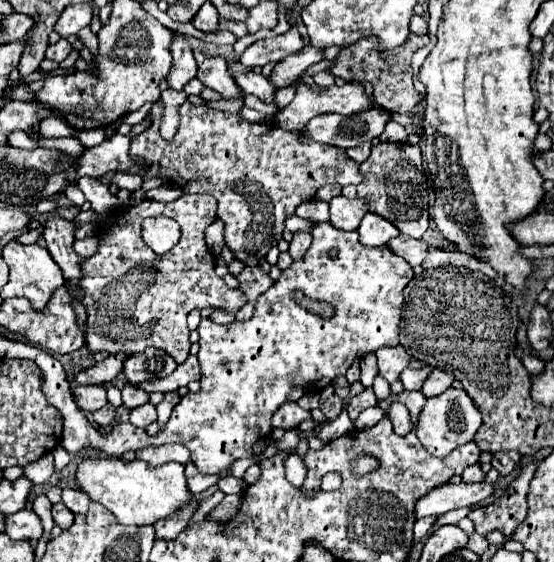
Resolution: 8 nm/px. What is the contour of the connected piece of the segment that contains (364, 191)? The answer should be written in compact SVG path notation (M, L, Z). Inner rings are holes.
M379 142L359 168L363 182L357 184L357 196L369 200L369 210L393 222L401 234L423 238L429 228L429 186L423 170L421 148L403 142Z

